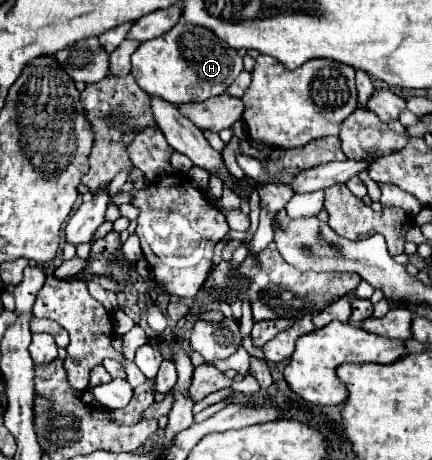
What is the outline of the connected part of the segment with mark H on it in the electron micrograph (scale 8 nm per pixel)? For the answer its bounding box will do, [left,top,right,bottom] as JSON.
[132,24,242,104]

